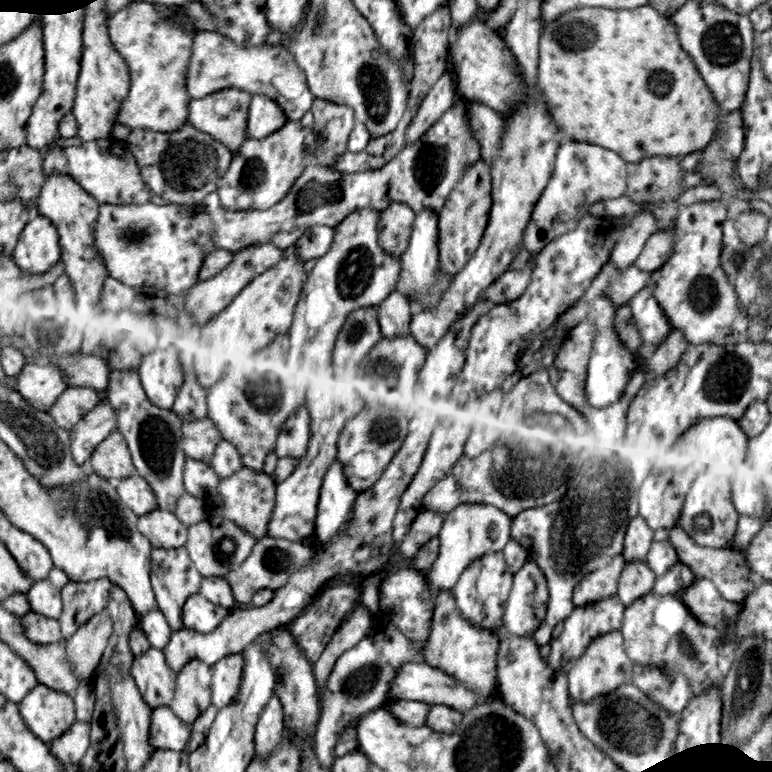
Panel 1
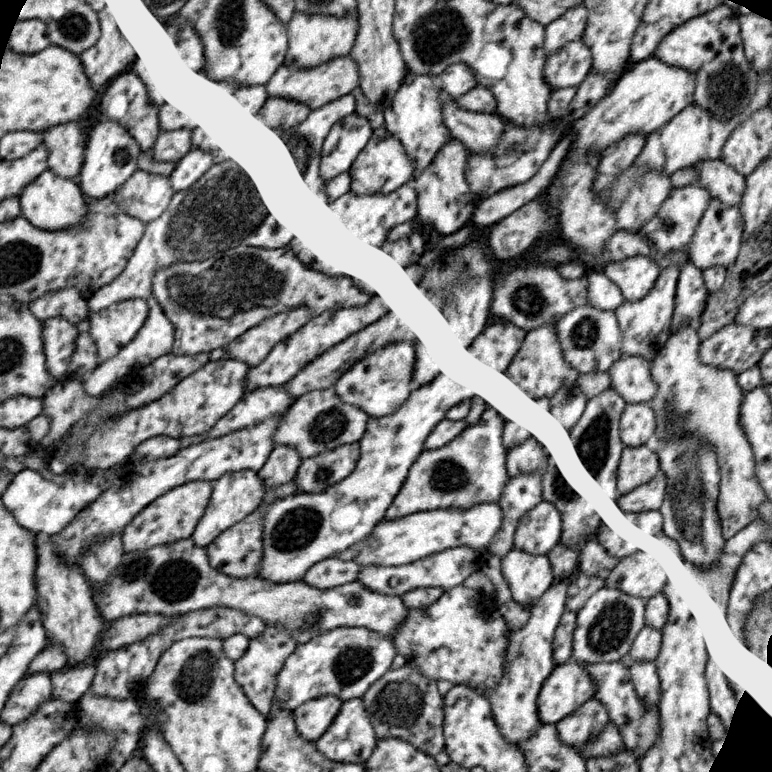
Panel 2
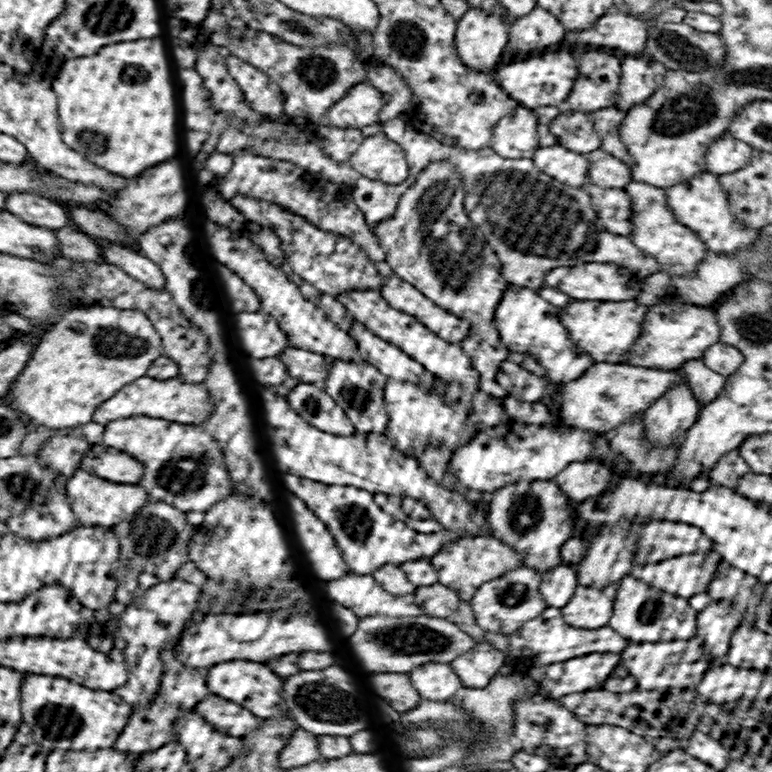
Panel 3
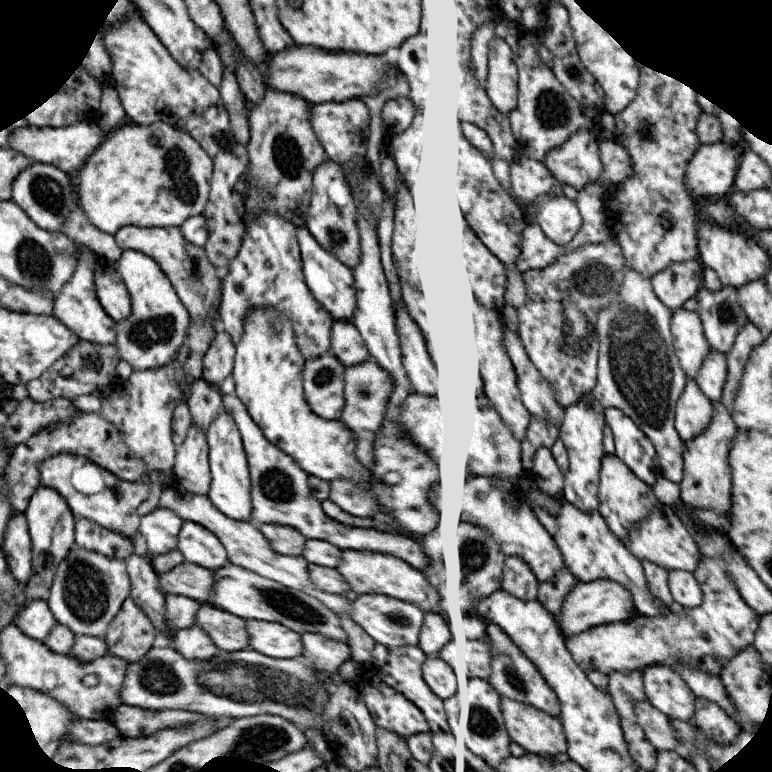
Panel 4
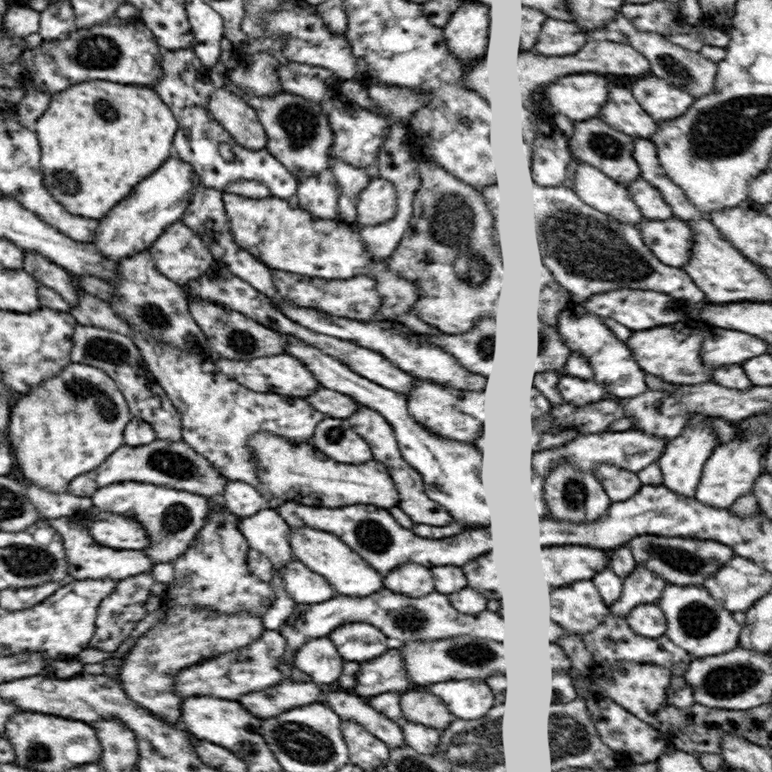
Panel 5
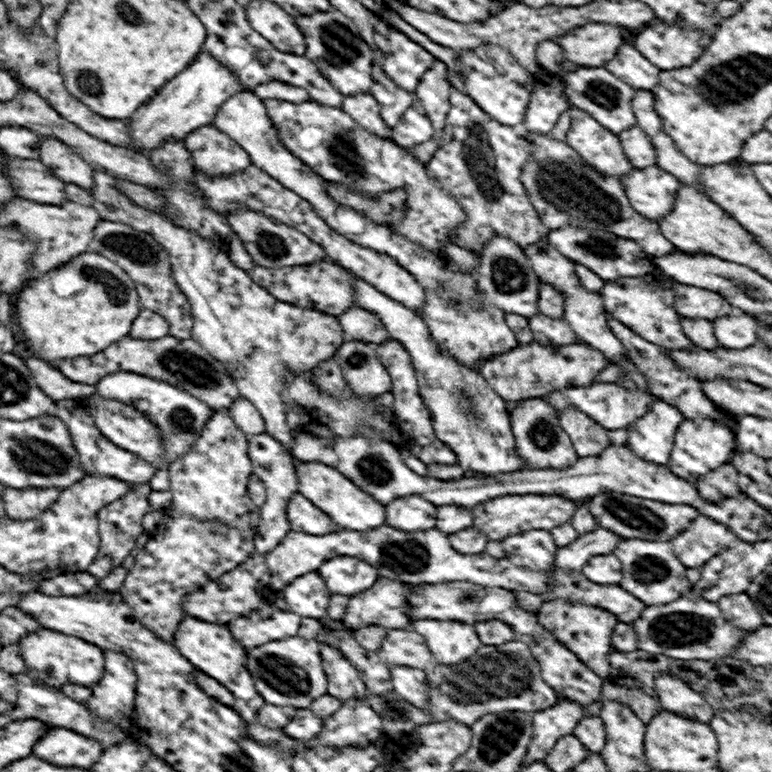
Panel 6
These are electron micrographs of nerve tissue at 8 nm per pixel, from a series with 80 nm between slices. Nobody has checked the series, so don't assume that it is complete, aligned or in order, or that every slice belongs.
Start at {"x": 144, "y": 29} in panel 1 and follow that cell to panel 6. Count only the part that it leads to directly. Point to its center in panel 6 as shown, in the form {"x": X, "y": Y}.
{"x": 65, "y": 539}

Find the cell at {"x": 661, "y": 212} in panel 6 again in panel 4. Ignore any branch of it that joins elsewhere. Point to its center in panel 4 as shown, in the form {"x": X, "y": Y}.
{"x": 693, "y": 414}

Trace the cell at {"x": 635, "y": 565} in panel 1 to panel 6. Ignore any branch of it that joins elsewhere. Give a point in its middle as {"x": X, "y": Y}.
{"x": 638, "y": 147}

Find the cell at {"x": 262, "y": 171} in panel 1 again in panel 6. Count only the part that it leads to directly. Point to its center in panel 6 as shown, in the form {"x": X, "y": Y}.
{"x": 180, "y": 419}

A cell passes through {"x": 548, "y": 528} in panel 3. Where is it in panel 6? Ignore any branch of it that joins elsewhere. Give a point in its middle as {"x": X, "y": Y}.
{"x": 538, "y": 439}

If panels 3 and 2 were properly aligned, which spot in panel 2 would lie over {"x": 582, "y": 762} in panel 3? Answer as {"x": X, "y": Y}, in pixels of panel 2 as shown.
{"x": 770, "y": 334}

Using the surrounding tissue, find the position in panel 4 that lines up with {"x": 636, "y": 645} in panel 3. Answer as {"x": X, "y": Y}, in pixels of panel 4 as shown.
{"x": 446, "y": 733}

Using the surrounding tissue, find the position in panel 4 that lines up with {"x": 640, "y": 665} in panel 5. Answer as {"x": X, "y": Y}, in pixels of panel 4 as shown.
{"x": 411, "y": 699}

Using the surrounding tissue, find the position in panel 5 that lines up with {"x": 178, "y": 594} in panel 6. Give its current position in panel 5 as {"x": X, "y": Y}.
{"x": 182, "y": 670}

